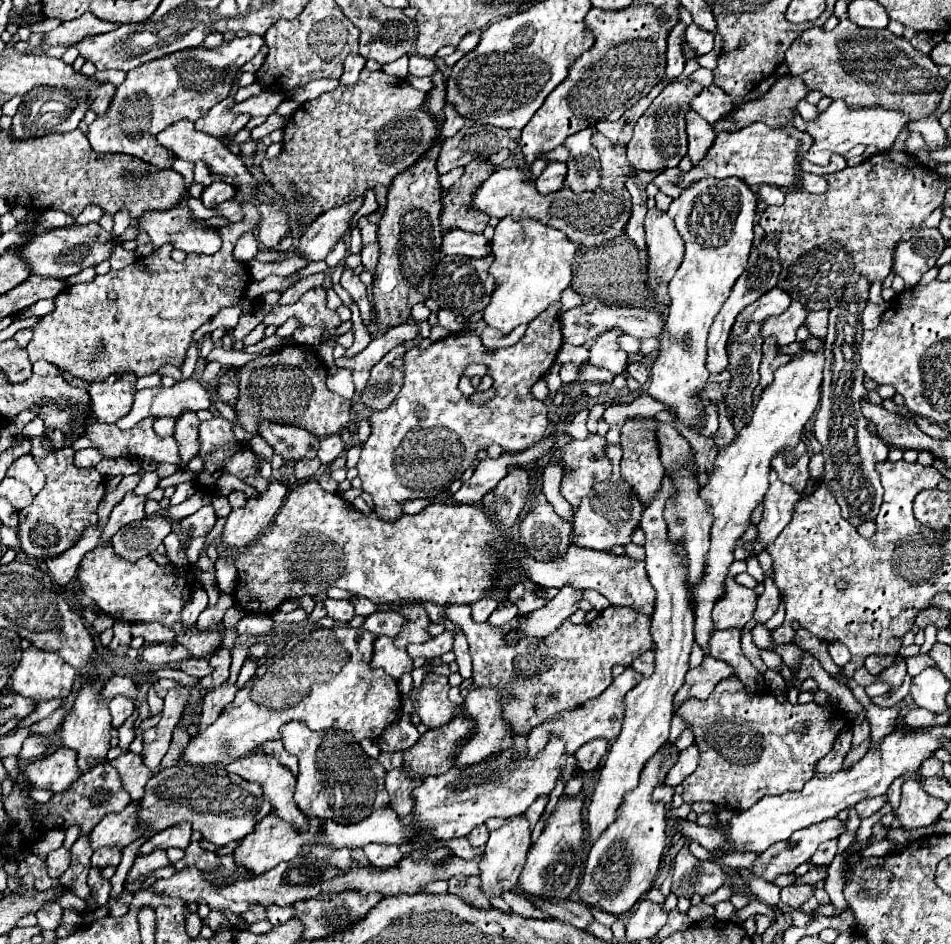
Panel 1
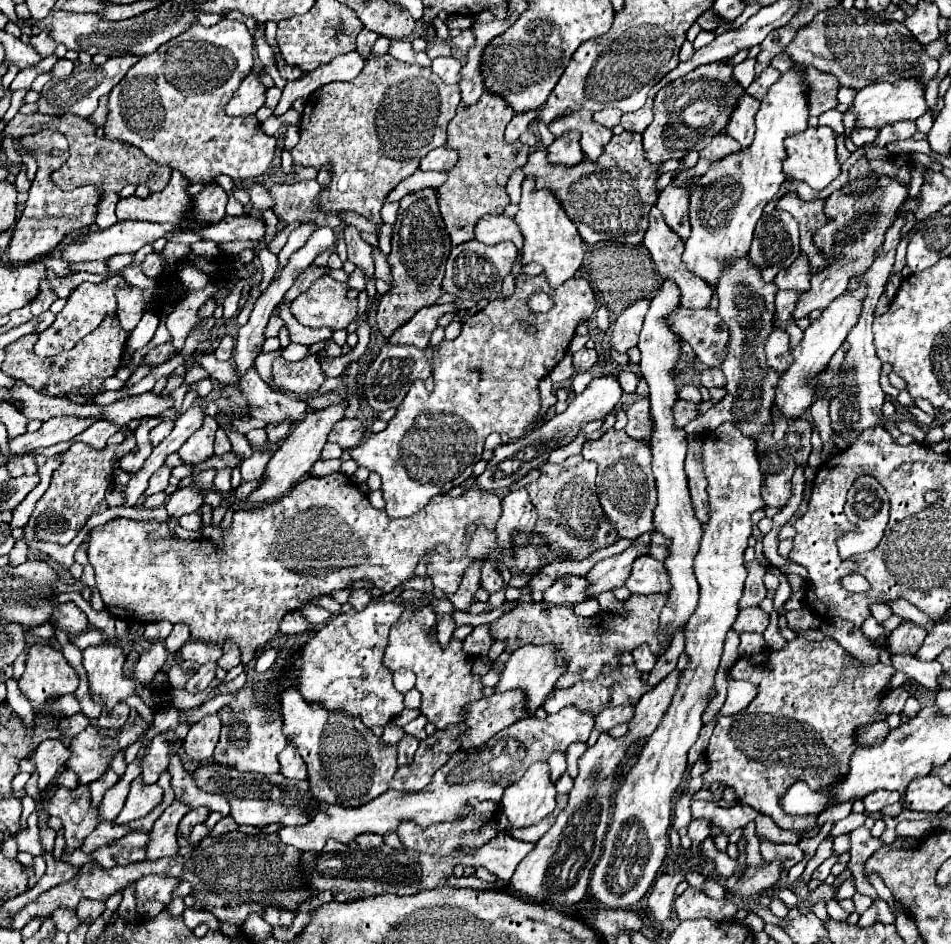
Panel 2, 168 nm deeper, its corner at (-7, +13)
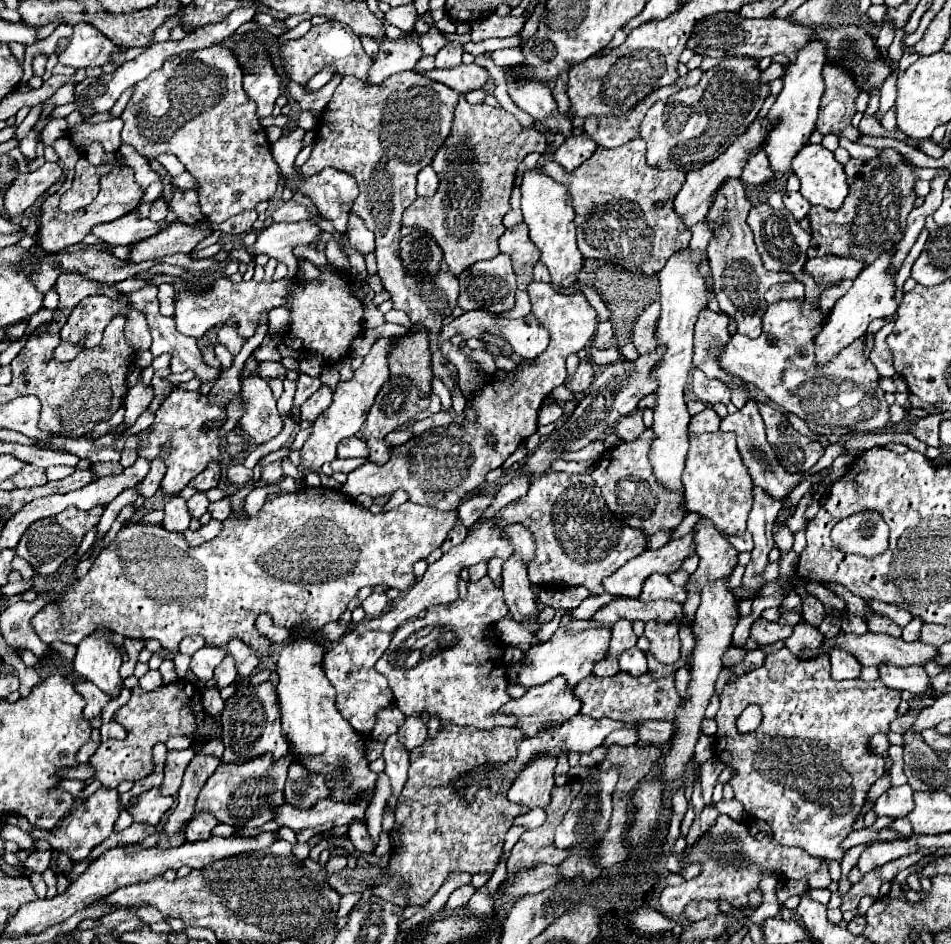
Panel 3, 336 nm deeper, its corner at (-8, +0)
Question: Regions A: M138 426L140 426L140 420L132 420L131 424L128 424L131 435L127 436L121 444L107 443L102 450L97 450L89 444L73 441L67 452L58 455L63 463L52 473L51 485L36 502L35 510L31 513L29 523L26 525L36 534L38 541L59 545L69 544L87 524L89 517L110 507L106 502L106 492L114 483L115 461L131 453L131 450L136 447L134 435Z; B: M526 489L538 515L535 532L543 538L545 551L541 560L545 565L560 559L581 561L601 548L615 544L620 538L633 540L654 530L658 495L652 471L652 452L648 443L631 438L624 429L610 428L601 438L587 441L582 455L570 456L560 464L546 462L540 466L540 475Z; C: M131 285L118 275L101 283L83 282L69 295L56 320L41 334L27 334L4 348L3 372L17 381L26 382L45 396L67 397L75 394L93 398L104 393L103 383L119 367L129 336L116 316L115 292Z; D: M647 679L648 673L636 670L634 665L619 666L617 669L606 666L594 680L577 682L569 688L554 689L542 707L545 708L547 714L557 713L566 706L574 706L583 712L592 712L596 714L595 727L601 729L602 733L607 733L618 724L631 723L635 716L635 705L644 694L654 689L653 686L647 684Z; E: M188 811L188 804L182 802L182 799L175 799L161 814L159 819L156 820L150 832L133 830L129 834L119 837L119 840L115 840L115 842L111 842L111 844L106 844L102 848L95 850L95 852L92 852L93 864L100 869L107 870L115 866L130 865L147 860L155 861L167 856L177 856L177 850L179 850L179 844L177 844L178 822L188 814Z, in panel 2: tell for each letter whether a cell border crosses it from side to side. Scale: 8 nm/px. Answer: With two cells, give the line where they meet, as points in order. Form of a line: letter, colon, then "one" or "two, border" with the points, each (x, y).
A: one
B: two, border (581, 456), (593, 461), (597, 467), (595, 477), (597, 497), (603, 513), (620, 537)
C: two, border (115, 314), (108, 314), (85, 339), (56, 355), (40, 356), (33, 350), (38, 335)
D: two, border (634, 705), (606, 707), (596, 715)
E: two, border (150, 832), (149, 843), (145, 850), (145, 857), (147, 859)

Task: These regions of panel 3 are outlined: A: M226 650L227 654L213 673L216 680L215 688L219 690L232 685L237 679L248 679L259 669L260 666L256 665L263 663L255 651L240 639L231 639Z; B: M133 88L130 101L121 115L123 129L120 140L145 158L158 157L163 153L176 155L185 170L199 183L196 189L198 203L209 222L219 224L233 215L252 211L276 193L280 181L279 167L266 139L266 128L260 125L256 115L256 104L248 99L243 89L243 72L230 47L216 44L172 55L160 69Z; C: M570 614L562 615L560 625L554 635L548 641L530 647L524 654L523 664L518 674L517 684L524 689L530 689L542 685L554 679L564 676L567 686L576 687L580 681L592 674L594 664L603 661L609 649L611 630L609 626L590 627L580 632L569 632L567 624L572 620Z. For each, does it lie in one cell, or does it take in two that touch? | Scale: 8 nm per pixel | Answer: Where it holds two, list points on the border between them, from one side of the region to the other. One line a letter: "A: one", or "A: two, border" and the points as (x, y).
A: two, border (227, 654), (233, 659), (235, 671), (239, 678)
B: one
C: one

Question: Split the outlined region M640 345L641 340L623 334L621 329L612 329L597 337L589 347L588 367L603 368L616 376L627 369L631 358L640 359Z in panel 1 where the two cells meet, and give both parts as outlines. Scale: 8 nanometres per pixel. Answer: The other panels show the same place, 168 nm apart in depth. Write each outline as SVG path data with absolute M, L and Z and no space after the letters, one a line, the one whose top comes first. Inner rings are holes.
M612 329L596 338L592 347L589 347L588 367L603 368L612 372L614 376L627 369L631 357L618 346L617 337L621 333L621 329Z
M621 333L620 336L617 337L617 343L620 348L623 348L624 352L629 355L634 360L640 359L641 357L641 340L635 339L631 335Z

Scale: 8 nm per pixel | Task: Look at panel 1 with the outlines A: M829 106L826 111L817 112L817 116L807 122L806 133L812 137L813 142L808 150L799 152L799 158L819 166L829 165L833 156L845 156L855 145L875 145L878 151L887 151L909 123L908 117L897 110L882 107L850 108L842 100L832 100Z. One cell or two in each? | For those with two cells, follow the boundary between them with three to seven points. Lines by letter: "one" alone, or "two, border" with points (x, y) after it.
A: one

